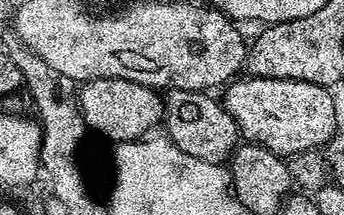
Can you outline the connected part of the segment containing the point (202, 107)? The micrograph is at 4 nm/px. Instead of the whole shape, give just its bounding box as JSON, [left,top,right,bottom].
[162,89,234,165]

